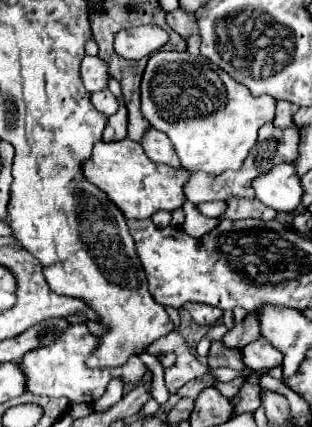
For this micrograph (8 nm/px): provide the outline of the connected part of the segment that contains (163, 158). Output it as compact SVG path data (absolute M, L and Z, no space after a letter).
M151 128L151 130L145 134L145 140L143 140L141 144L143 144L143 148L145 148L145 154L147 154L153 162L157 162L157 164L167 164L167 166L171 166L171 168L181 168L181 164L179 164L179 160L177 160L177 154L175 154L175 148L173 148L173 144L169 142L169 138L167 138L163 132Z

